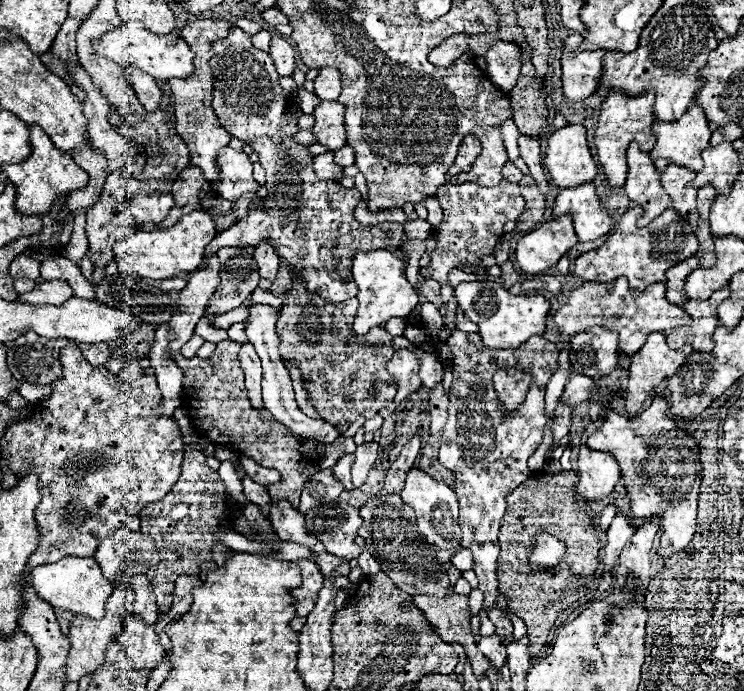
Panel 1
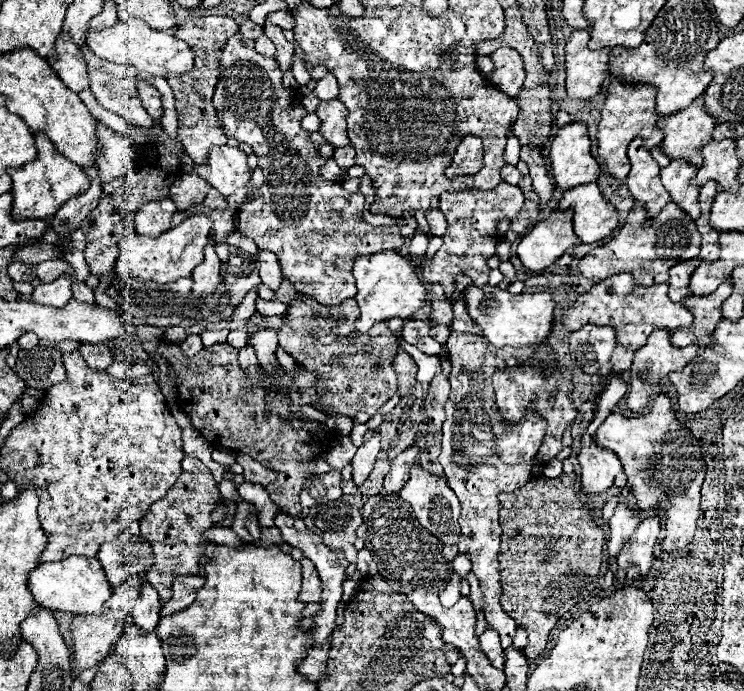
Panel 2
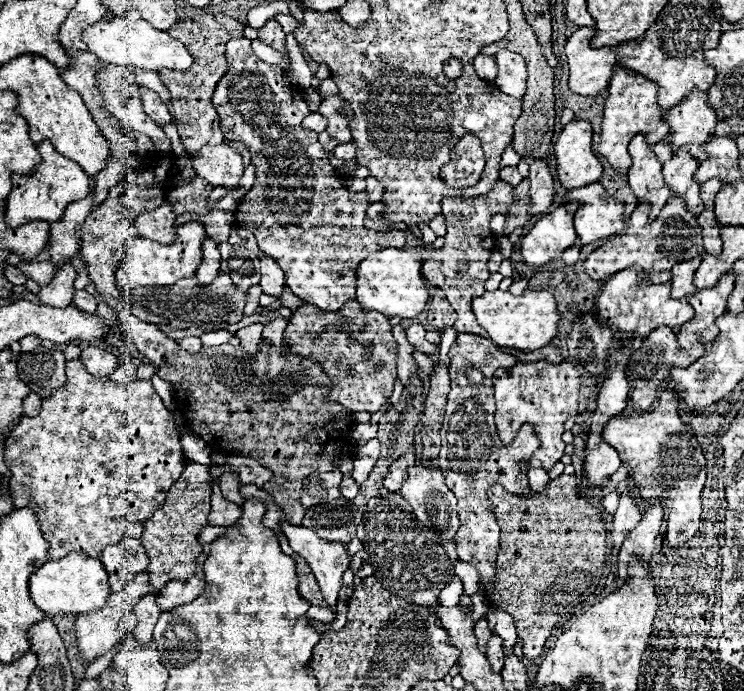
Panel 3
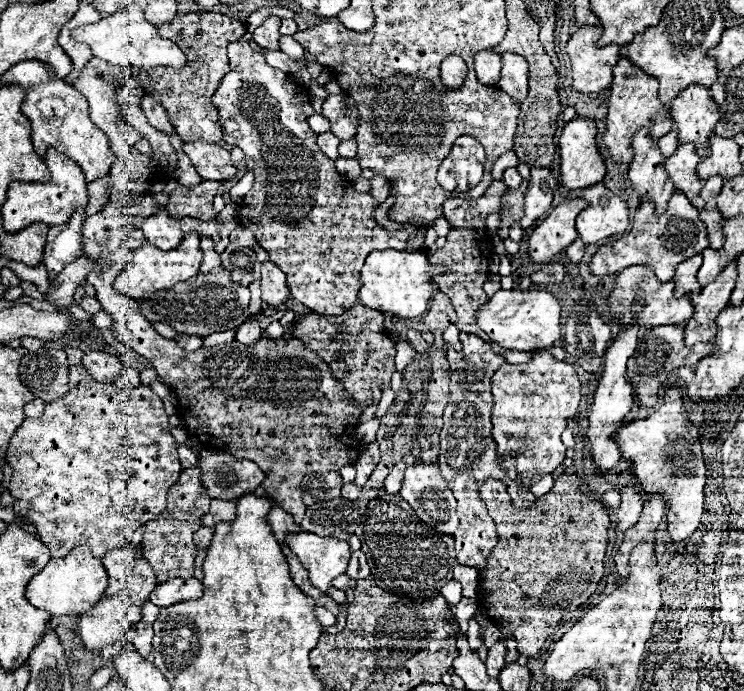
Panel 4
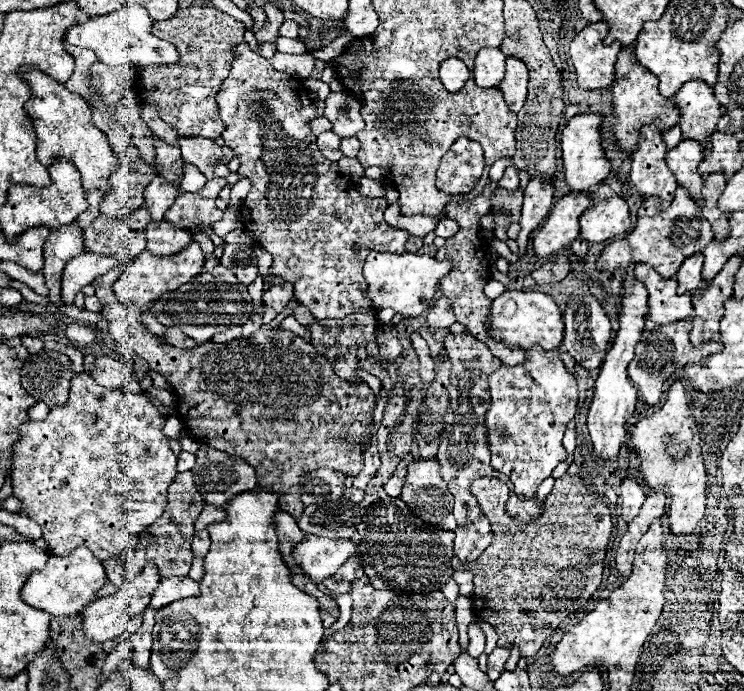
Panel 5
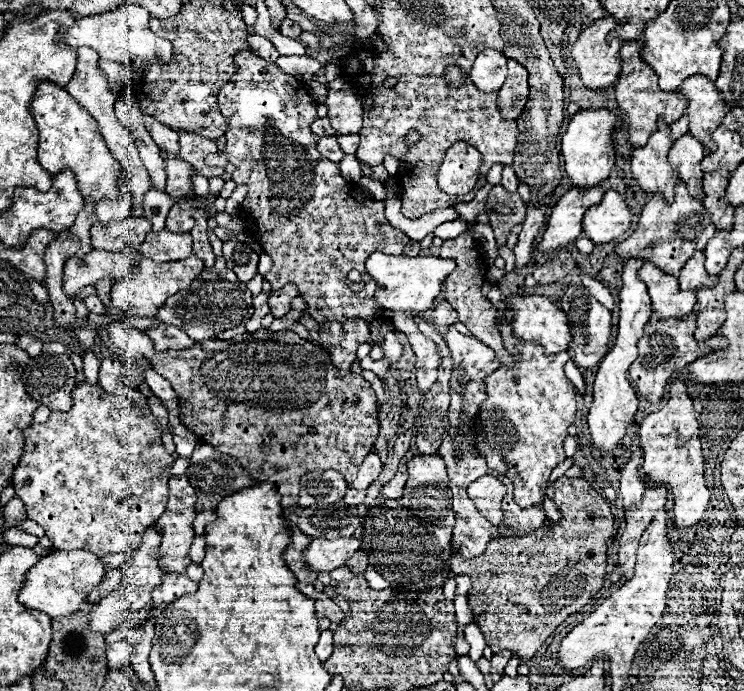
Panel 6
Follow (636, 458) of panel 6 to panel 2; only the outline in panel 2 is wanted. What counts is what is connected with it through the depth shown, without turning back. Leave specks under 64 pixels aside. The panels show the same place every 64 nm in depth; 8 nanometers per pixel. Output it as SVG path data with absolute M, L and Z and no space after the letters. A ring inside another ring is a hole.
M620 502L614 516L610 518L608 526L610 526L610 540L608 540L608 554L616 556L620 552L620 548L624 546L624 542L630 538L630 534L636 530L636 526L640 524L640 514L636 510L632 510L626 502Z

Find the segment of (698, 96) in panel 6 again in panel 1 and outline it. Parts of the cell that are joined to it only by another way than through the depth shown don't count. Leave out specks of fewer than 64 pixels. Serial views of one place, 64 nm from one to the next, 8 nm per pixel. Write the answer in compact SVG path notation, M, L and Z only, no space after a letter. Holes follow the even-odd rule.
M692 102L688 112L684 112L674 122L656 120L652 130L658 138L656 146L650 152L652 160L668 158L668 162L680 164L692 170L702 168L700 154L704 148L708 148L712 130L698 102Z

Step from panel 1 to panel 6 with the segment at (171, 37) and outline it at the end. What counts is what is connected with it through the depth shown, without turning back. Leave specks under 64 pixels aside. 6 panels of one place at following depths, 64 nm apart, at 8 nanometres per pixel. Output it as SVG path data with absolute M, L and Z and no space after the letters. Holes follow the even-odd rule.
M124 4L118 6L112 12L96 14L96 16L82 16L76 18L70 28L64 28L58 32L58 38L72 46L90 46L98 52L100 60L110 60L110 62L124 62L126 58L144 58L144 60L170 60L172 58L172 44L160 36L156 36L150 26L148 26L150 14L138 4Z

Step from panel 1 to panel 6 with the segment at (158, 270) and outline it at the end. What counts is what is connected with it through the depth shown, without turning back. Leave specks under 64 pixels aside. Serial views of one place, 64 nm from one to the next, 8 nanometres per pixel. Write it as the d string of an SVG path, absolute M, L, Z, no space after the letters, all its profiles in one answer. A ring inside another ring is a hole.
M190 254L186 260L178 260L178 262L152 262L152 260L144 258L140 262L138 274L126 276L124 280L120 280L112 286L112 290L110 290L112 304L128 316L154 318L158 314L158 308L162 308L166 304L166 298L188 288L200 276L202 270L204 270L204 262L198 260L194 254Z

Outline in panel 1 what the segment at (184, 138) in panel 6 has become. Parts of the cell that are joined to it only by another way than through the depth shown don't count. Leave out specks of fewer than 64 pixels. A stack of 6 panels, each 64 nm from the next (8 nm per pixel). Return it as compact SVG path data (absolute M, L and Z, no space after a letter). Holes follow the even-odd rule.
M230 146L220 148L216 154L216 164L218 178L214 180L214 186L222 198L238 200L244 192L258 190L258 184L252 178L252 162L242 150L234 150Z

